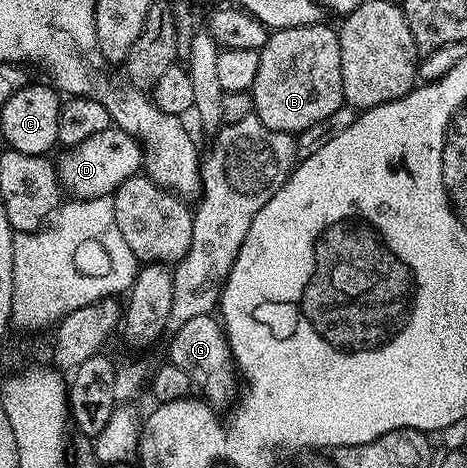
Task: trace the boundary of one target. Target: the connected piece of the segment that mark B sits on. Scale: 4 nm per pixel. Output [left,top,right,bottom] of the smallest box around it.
[252,24,346,134]

